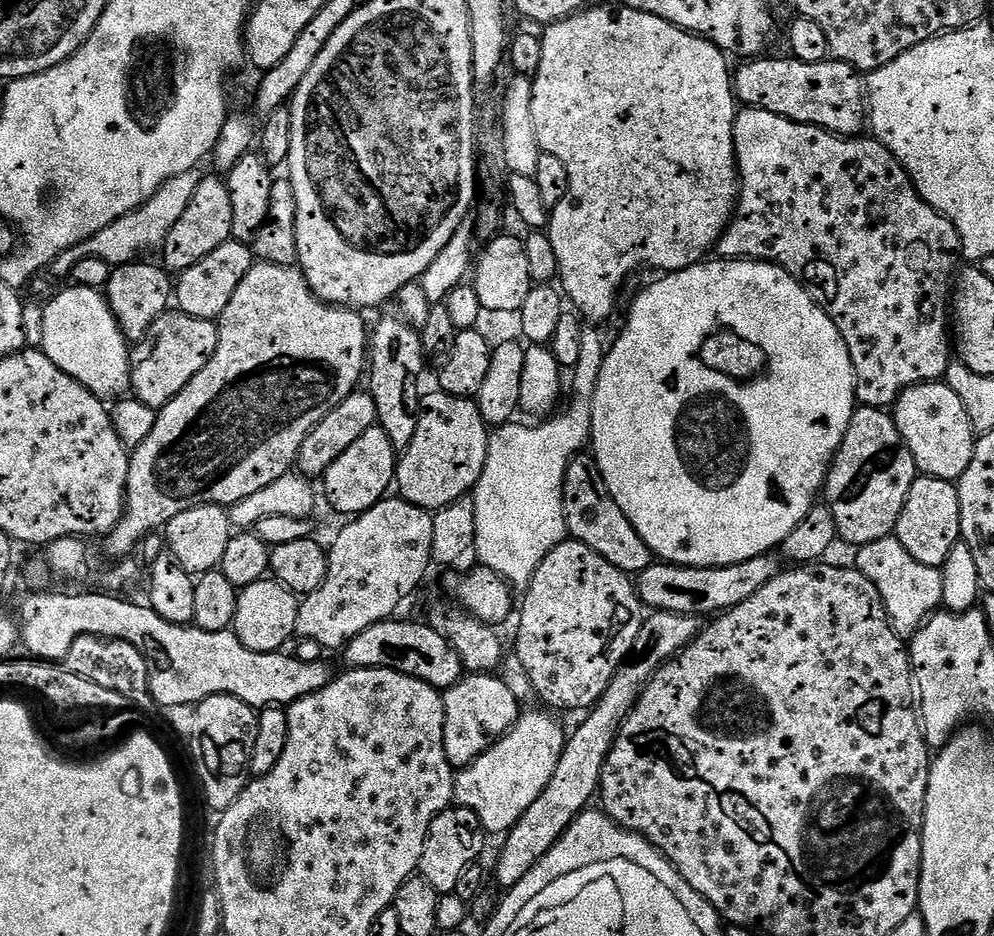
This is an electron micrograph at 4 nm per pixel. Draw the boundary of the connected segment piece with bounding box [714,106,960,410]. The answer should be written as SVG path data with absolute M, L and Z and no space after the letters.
M741 107L734 122L734 154L738 177L736 211L728 221L724 233L720 235L714 252L721 260L762 260L765 264L776 264L779 268L786 269L808 291L810 298L814 298L814 302L827 314L830 322L838 326L838 334L842 334L850 350L850 358L856 371L857 405L888 410L895 405L896 399L902 393L915 384L940 382L947 377L950 363L950 289L957 271L956 256L958 260L960 239L952 223L935 212L916 193L912 180L904 167L890 154L890 150L886 150L886 146L882 146L874 138L864 139L836 136L824 128L799 124L778 114L770 114L770 110Z

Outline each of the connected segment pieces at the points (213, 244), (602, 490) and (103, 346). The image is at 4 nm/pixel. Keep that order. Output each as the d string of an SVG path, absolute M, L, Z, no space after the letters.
M205 175L200 181L194 198L190 198L190 206L182 213L182 218L170 230L162 249L162 264L169 273L179 274L190 270L194 262L202 262L206 254L218 250L227 240L232 239L233 210L230 207L230 190L227 183L219 175Z
M577 454L568 462L564 475L564 517L568 536L590 546L594 554L602 554L602 558L606 558L610 566L618 566L618 570L629 574L639 574L654 563L652 551L648 549L646 542L642 542L630 518L622 514L618 502L614 502L591 455Z
M67 286L49 304L43 305L42 314L42 342L39 347L74 382L86 386L90 394L97 396L99 400L105 402L115 402L125 399L129 395L132 386L132 353L130 351L130 342L122 334L118 322L108 305L108 297L103 291L95 288L78 288Z

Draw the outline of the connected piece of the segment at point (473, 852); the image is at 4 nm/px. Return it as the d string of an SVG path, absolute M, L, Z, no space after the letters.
M449 806L430 822L430 830L420 859L419 875L424 876L426 882L434 886L436 892L455 893L458 878L462 878L464 871L479 861L476 859L484 848L484 838L486 838L486 831L474 810Z

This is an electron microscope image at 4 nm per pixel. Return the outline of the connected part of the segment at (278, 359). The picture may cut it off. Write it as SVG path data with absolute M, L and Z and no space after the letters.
M263 262L253 263L250 274L246 274L246 278L242 278L242 282L238 285L238 290L234 290L234 298L230 298L230 306L226 306L226 310L220 315L218 350L214 350L214 358L210 358L210 362L206 362L206 366L202 366L202 370L198 370L198 374L190 378L188 385L165 408L157 411L154 430L150 430L150 438L146 438L146 442L142 442L142 446L138 446L131 453L128 461L128 494L124 517L120 519L116 529L106 537L108 552L112 558L124 558L132 554L136 543L143 536L148 536L159 528L160 531L167 529L170 518L178 518L182 510L190 510L194 506L203 504L221 506L237 504L242 498L250 498L250 494L258 494L258 490L270 486L270 482L293 471L294 465L300 458L302 442L306 442L310 430L314 430L314 426L318 426L318 422L322 422L322 418L326 418L330 410L334 410L344 399L357 391L359 384L356 383L359 382L363 372L365 375L366 357L370 352L370 332L367 327L364 329L364 320L360 316L363 315L359 311L326 304L318 299L310 290L299 267L283 268Z

